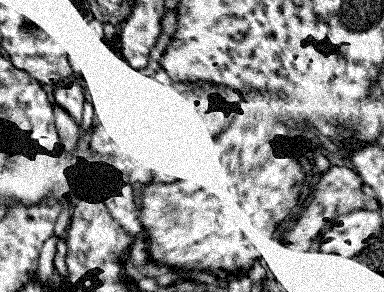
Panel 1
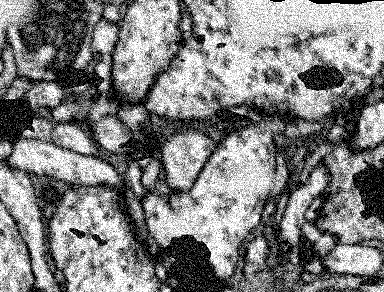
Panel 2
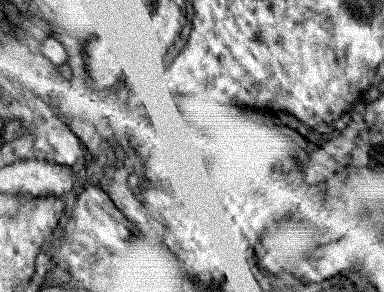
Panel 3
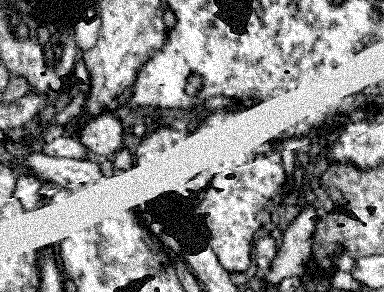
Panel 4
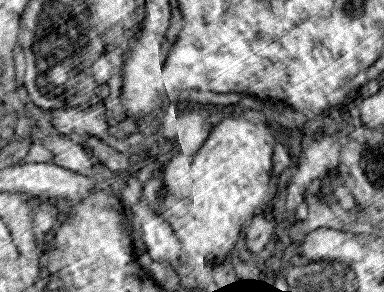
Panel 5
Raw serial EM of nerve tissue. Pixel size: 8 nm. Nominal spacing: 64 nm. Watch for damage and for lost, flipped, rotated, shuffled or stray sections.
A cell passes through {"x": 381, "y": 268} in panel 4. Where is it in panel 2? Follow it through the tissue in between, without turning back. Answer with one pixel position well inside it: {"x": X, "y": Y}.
{"x": 350, "y": 259}

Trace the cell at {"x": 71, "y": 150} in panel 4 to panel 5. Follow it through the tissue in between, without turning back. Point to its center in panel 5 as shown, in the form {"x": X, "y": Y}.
{"x": 68, "y": 155}

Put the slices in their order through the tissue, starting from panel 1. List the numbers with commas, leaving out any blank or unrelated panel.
1, 3, 5, 2, 4

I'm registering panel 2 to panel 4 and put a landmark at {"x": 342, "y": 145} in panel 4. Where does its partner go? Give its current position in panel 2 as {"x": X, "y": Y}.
{"x": 331, "y": 136}

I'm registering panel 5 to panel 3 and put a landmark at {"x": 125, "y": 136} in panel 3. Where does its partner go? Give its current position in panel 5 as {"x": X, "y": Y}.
{"x": 140, "y": 148}

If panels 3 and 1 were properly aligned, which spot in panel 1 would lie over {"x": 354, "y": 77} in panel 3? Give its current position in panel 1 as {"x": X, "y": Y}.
{"x": 357, "y": 75}

